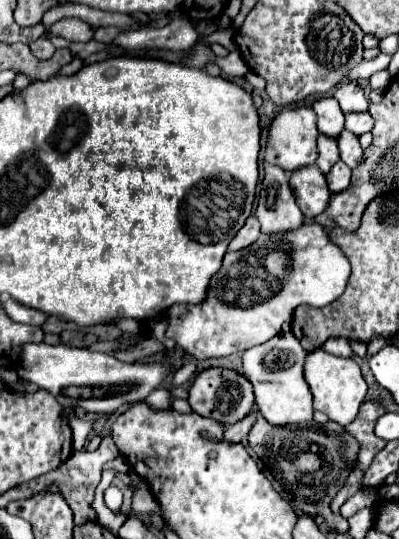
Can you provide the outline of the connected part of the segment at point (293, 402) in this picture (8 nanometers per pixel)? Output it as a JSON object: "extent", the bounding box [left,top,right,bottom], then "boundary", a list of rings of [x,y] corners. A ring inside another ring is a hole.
{"extent":[243,332,313,425],"boundary":[[[292,332],[285,333],[285,335],[277,335],[275,339],[269,339],[267,343],[263,345],[257,345],[257,347],[251,347],[245,351],[243,355],[243,371],[245,371],[245,377],[253,383],[255,387],[255,401],[259,405],[259,413],[271,423],[271,425],[289,425],[289,423],[309,423],[313,419],[313,395],[311,395],[311,389],[307,387],[307,381],[303,377],[303,363],[305,363],[305,357],[307,357],[307,351],[299,345],[299,341]],[[273,349],[281,349],[281,351],[289,351],[289,367],[285,369],[279,369],[279,371],[271,371],[267,367],[263,367],[263,359],[265,355],[271,351],[273,355]]]}

